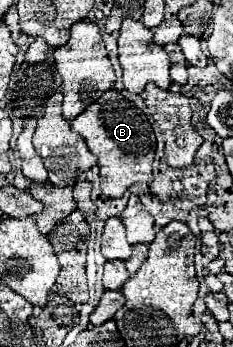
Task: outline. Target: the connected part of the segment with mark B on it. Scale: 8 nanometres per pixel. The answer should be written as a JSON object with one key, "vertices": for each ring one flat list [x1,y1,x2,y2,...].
{"vertices":[[109,90,97,102,87,106,77,118,73,118,71,128,85,138,89,150,99,158,101,190,105,196,121,198,131,184,151,182,151,166,161,130,141,94,131,94,127,98,117,90]]}

